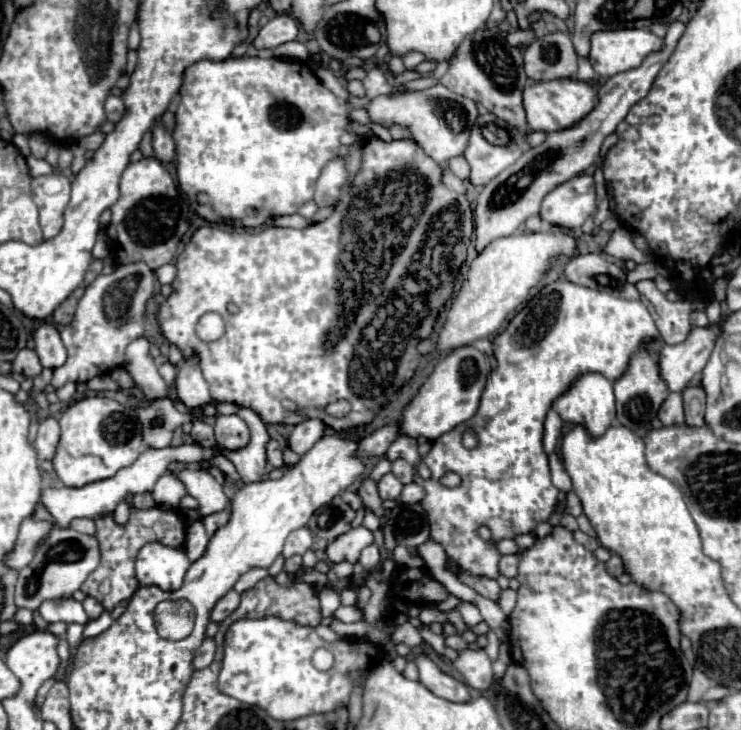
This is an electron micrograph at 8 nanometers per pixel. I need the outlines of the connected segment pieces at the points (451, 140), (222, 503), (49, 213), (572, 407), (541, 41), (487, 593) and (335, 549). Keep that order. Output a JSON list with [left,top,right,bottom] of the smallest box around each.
[[366,82,478,164],[180,468,228,516],[32,174,70,240],[552,372,616,438],[524,32,576,82],[448,564,502,602],[326,526,374,564]]

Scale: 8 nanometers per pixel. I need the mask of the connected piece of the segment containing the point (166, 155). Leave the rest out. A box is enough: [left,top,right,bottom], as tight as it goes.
[152,120,176,162]

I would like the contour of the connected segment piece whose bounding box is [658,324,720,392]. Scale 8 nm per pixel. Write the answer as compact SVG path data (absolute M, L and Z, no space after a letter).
M710 324L708 328L694 326L686 342L676 346L666 344L658 350L658 368L662 370L662 378L666 378L670 392L682 392L706 366L718 334L720 328L716 324Z

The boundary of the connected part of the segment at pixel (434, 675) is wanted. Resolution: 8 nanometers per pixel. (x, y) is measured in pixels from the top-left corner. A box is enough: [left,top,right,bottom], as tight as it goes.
[416,654,470,702]

